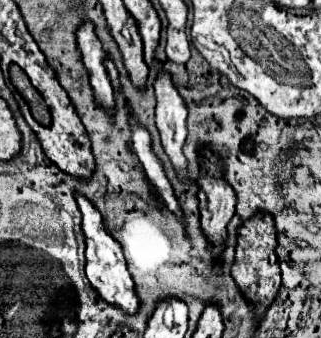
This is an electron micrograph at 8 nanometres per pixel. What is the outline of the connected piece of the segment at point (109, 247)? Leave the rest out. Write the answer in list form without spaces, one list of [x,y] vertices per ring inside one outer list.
[[[81,193],[75,195],[77,199],[77,205],[79,205],[79,211],[83,215],[83,235],[85,235],[85,257],[87,257],[87,265],[85,265],[85,271],[87,271],[87,279],[89,283],[97,289],[97,293],[111,305],[117,305],[121,307],[125,313],[135,313],[139,309],[139,299],[135,297],[135,285],[133,285],[133,279],[127,271],[127,265],[125,265],[125,257],[123,257],[123,249],[121,245],[107,233],[105,225],[103,225],[103,217],[101,213],[97,211],[97,207]]]

